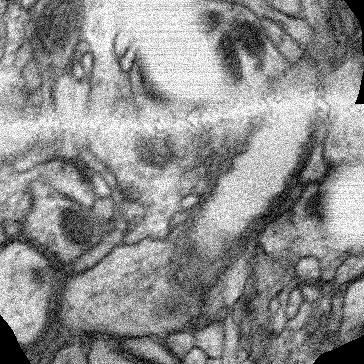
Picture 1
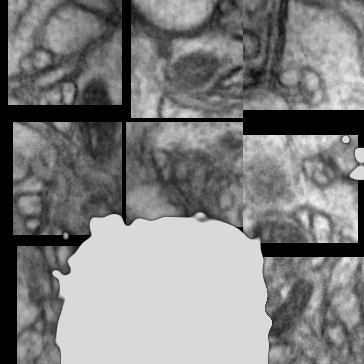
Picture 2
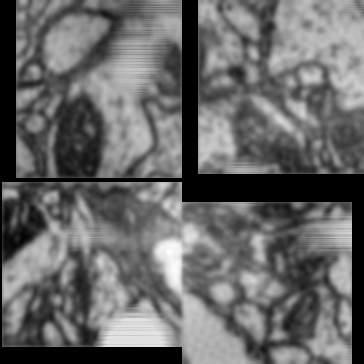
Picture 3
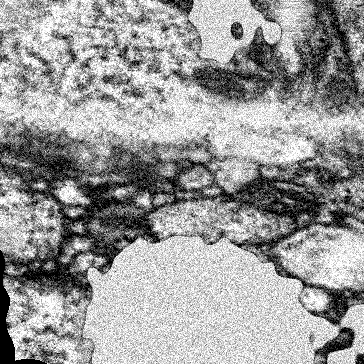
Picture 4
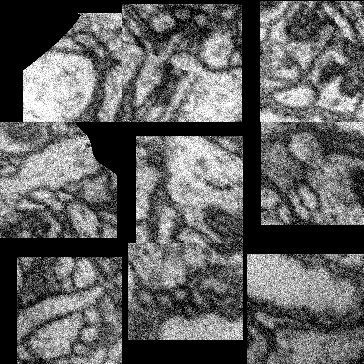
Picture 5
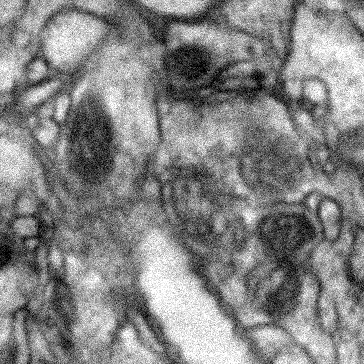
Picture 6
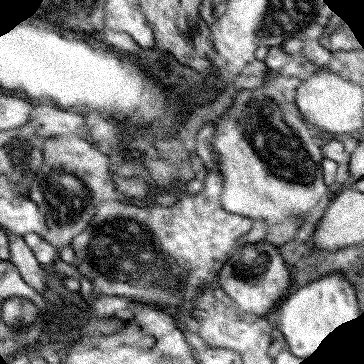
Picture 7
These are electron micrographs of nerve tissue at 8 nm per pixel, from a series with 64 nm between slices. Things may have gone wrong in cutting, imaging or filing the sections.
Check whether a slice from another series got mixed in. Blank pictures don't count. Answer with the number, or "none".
4

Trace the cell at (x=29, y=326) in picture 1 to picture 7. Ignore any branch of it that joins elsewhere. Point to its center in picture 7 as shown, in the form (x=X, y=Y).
(x=321, y=317)

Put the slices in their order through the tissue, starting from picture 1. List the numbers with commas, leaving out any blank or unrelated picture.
1, 5, 2, 6, 3, 7

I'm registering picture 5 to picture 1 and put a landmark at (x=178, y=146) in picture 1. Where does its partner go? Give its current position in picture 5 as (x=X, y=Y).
(x=238, y=259)

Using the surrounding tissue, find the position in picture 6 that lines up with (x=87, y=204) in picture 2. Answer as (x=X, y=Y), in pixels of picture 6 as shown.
(x=82, y=220)

